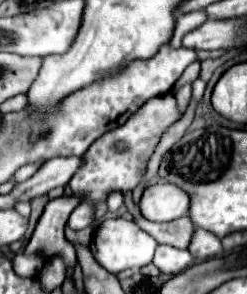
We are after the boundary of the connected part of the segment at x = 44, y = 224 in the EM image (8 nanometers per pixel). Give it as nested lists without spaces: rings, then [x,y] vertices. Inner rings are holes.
[[[73,194],[73,196],[61,196],[55,200],[49,200],[35,230],[33,236],[25,248],[27,254],[45,254],[47,258],[59,254],[67,266],[73,266],[77,262],[75,248],[71,242],[65,240],[65,224],[75,206],[83,202],[83,196]]]

